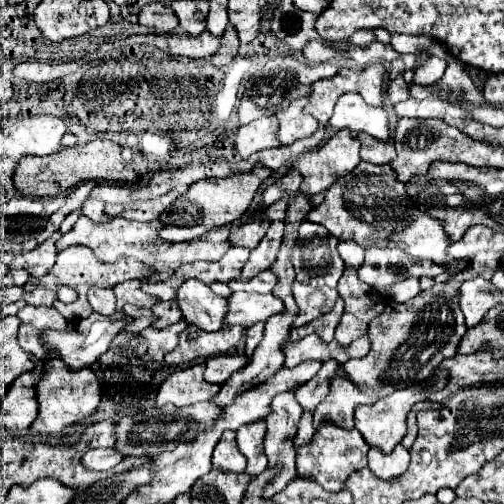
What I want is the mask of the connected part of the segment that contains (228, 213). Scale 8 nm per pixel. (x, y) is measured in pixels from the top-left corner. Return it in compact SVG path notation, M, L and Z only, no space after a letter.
M255 166L249 174L233 174L229 178L209 178L209 180L201 180L197 184L193 184L187 192L185 198L193 200L199 206L199 224L197 224L197 232L209 232L213 228L221 228L221 226L229 226L231 222L239 220L245 210L249 208L249 204L253 202L255 192L261 188L263 180L271 174L271 170L263 168L263 166Z

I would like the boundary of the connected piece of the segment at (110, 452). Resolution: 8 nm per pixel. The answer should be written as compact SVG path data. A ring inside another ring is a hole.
M105 448L105 450L89 450L81 462L87 470L111 470L115 468L119 462L123 460L123 454L119 454L113 448Z

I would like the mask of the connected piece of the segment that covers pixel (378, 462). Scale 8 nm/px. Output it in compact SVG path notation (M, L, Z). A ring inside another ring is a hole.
M399 444L391 454L381 454L379 450L368 451L368 467L381 480L401 476L409 466L409 452Z

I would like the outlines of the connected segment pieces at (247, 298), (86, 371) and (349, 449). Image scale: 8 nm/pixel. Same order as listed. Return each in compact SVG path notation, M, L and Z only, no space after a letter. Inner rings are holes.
M233 292L227 298L227 316L225 324L241 324L251 326L259 320L267 320L269 316L283 310L283 302L273 294L255 294L255 292Z
M53 358L43 364L43 376L37 382L37 402L39 402L39 416L31 424L33 430L41 434L57 434L65 426L73 422L83 422L87 416L93 414L101 400L101 386L97 376L89 366L71 372L61 360Z
M321 424L313 438L299 446L297 450L297 472L311 476L315 482L319 482L325 490L337 492L341 488L345 488L345 480L349 478L351 472L367 466L367 450L369 446L365 446L365 440L361 438L357 428L339 428L335 424Z

